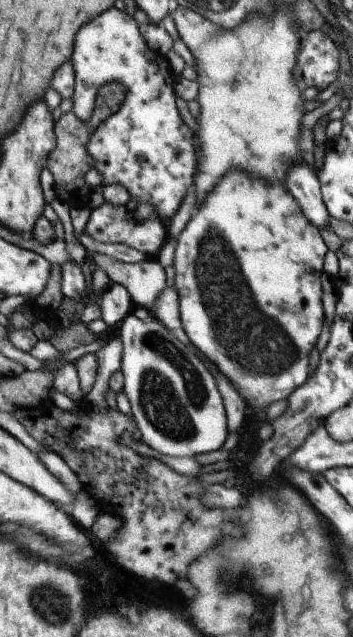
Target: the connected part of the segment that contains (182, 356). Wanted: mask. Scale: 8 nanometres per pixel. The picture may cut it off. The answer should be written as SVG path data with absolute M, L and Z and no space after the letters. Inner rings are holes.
M132 313L119 329L123 344L123 365L125 376L124 392L131 405L135 423L139 426L143 441L160 454L171 457L195 457L218 451L228 439L226 407L220 395L216 377L166 325L157 318L142 321Z

